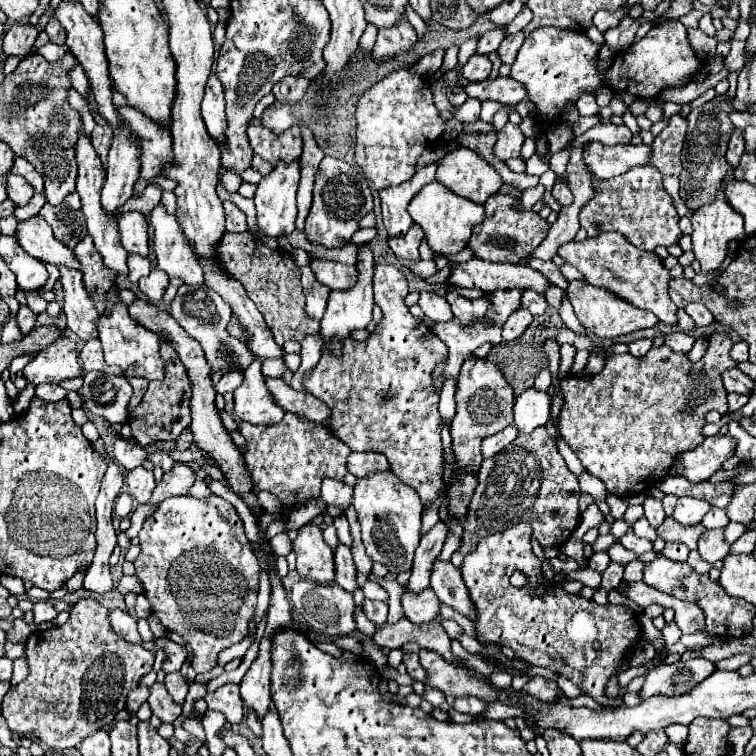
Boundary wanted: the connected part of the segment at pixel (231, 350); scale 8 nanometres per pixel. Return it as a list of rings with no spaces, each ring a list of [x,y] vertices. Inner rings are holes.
[[[186,283],[180,285],[178,293],[170,305],[170,313],[188,331],[188,335],[194,337],[202,345],[206,359],[212,365],[212,373],[220,371],[220,369],[230,369],[236,365],[246,369],[248,363],[252,363],[254,355],[248,351],[248,347],[242,341],[228,337],[226,325],[232,317],[230,305],[224,303],[222,297],[218,293],[212,293],[212,289],[208,289],[206,285],[186,285]]]

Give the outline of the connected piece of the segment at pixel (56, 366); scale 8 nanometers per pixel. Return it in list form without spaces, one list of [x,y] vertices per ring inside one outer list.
[[[62,337],[44,351],[40,351],[26,367],[24,367],[24,379],[32,385],[40,383],[60,383],[64,379],[80,377],[80,363],[78,363],[78,351],[76,341],[72,337]]]

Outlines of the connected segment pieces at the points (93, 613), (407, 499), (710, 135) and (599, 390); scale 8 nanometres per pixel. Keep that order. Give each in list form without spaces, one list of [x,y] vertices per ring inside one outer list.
[[[82,599],[70,609],[70,617],[64,625],[50,631],[36,631],[26,641],[26,659],[30,675],[12,687],[2,703],[2,715],[8,727],[16,735],[30,733],[34,739],[50,749],[76,747],[84,737],[110,725],[118,711],[126,707],[128,693],[140,685],[140,679],[152,671],[154,653],[142,645],[124,641],[108,621],[108,609],[94,599]]]
[[[374,471],[356,481],[352,503],[362,525],[362,543],[368,557],[386,565],[392,575],[408,571],[412,567],[414,551],[420,541],[420,497],[416,497],[416,493],[392,471]]]
[[[722,95],[722,97],[712,99],[706,105],[702,105],[700,111],[694,109],[688,115],[688,131],[686,131],[684,147],[682,147],[682,167],[684,169],[680,173],[680,199],[690,209],[690,213],[698,211],[702,205],[708,205],[710,201],[716,199],[716,193],[720,191],[720,183],[732,169],[724,157],[728,137],[734,131],[734,125],[728,119],[730,111],[734,111],[732,101],[726,95]]]
[[[714,333],[710,337],[706,355],[698,363],[692,363],[688,357],[680,357],[680,353],[672,353],[666,345],[662,345],[658,349],[650,349],[648,355],[642,359],[636,359],[630,353],[608,357],[604,371],[600,375],[594,375],[592,381],[584,381],[580,375],[568,375],[562,381],[564,407],[560,413],[558,431],[578,455],[584,469],[604,481],[606,491],[618,497],[644,493],[660,485],[662,477],[672,467],[674,457],[684,451],[696,449],[704,441],[704,435],[700,431],[706,423],[704,415],[708,411],[728,413],[726,389],[720,375],[724,369],[736,367],[730,357],[730,349],[732,339],[726,333]]]

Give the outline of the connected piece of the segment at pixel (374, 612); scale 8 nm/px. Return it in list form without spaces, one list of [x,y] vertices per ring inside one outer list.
[[[364,599],[362,609],[364,609],[366,617],[368,617],[374,625],[382,625],[382,623],[386,623],[388,603],[380,603],[380,601],[368,601],[368,599]]]

